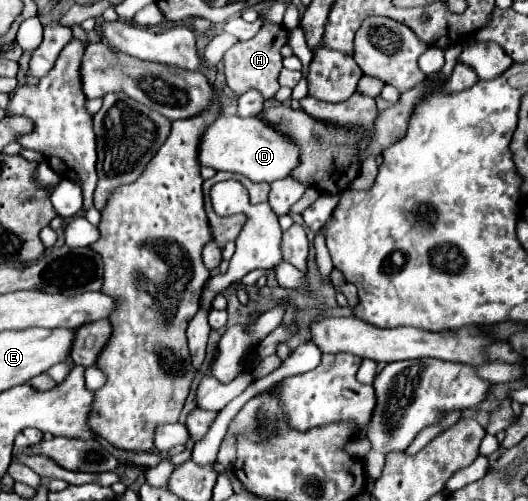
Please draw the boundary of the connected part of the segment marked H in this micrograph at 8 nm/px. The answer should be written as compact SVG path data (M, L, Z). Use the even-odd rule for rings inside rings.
M264 24L260 32L246 42L234 44L226 54L224 54L224 74L226 74L226 84L236 92L242 94L250 88L256 88L264 98L274 98L276 90L280 88L278 84L278 74L280 74L280 46L284 46L288 40L288 34L284 26L276 24Z

